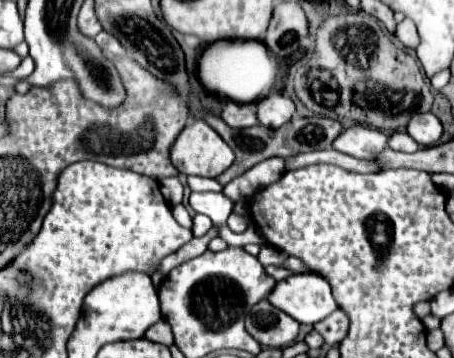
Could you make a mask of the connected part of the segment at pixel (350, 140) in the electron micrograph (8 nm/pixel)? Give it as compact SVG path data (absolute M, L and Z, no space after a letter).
M354 125L342 131L340 137L334 141L334 149L352 155L356 159L376 159L386 147L388 135L384 131L366 125Z

